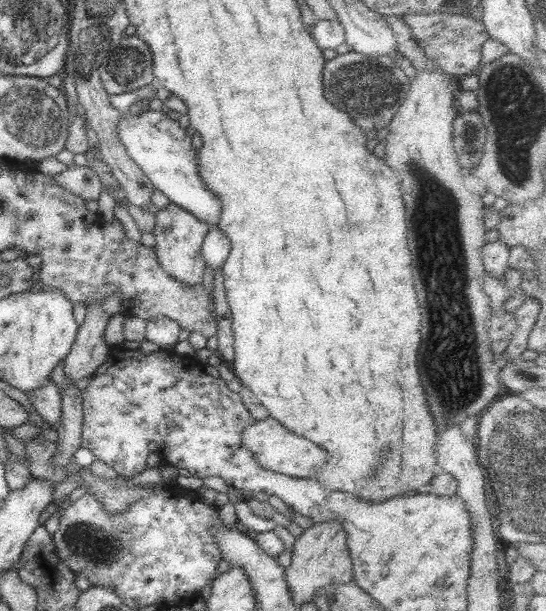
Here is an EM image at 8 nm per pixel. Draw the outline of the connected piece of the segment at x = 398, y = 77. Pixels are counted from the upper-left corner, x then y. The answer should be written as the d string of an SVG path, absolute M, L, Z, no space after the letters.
M354 51L326 61L322 70L324 97L339 111L346 112L365 133L389 127L396 111L406 100L410 82L411 79L395 64Z

